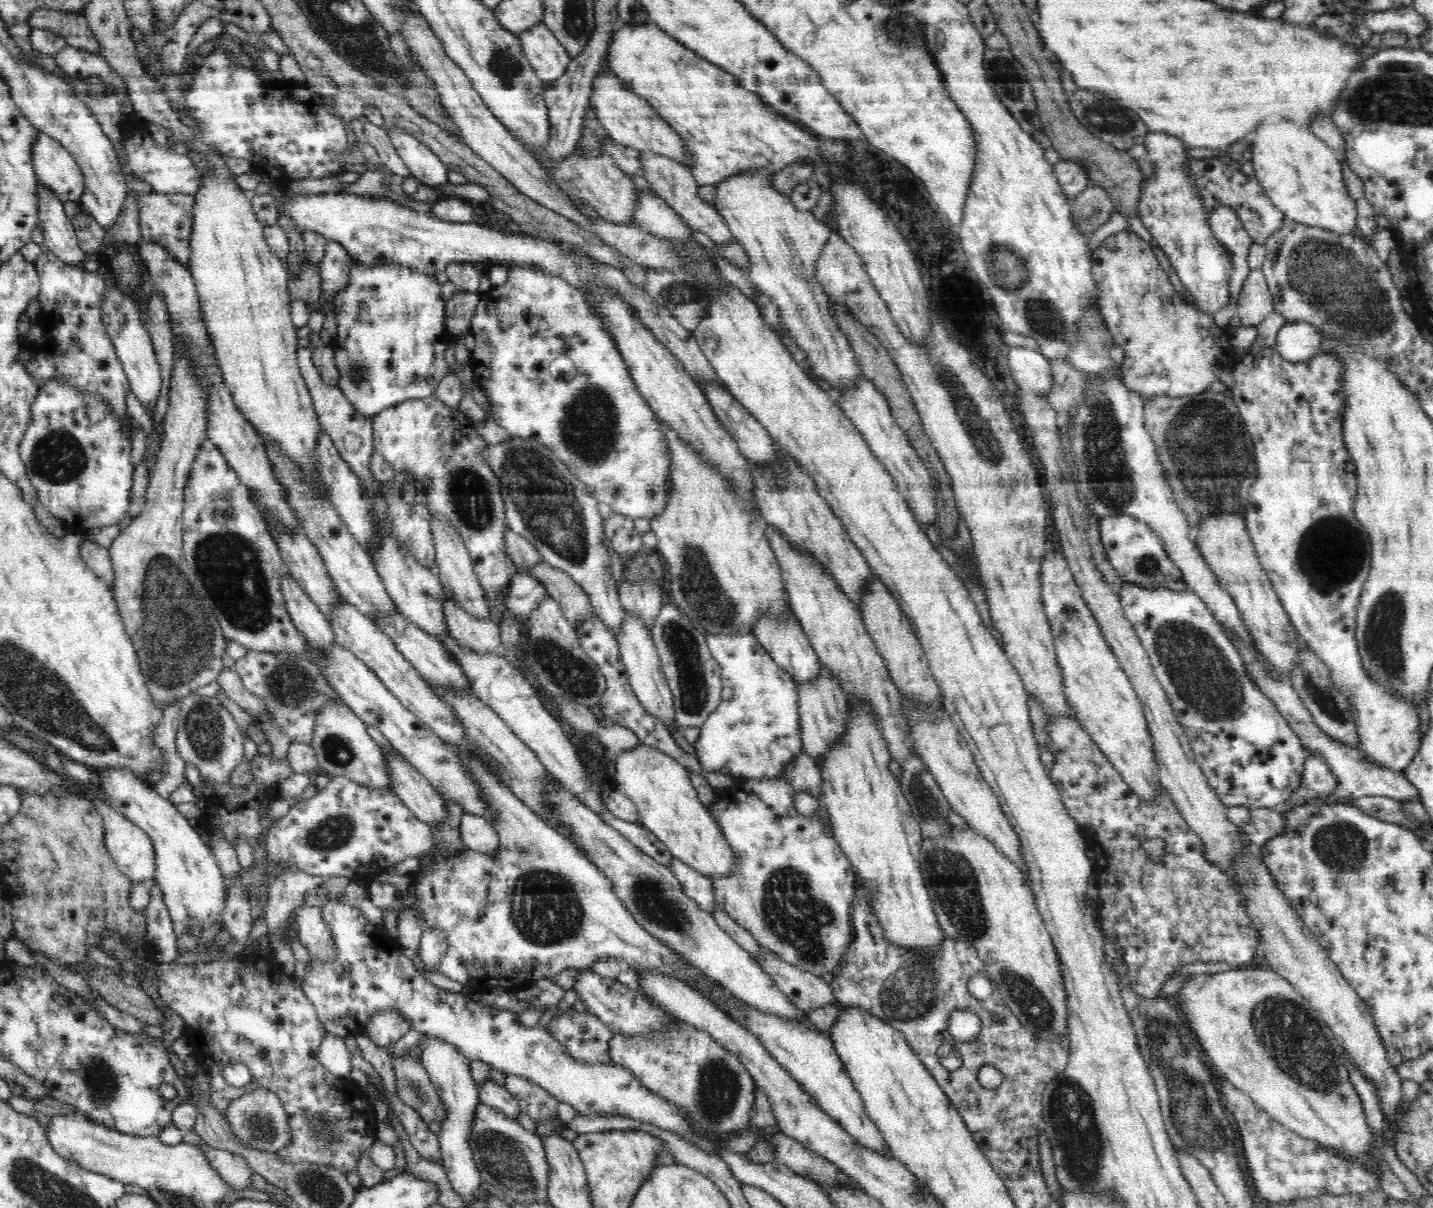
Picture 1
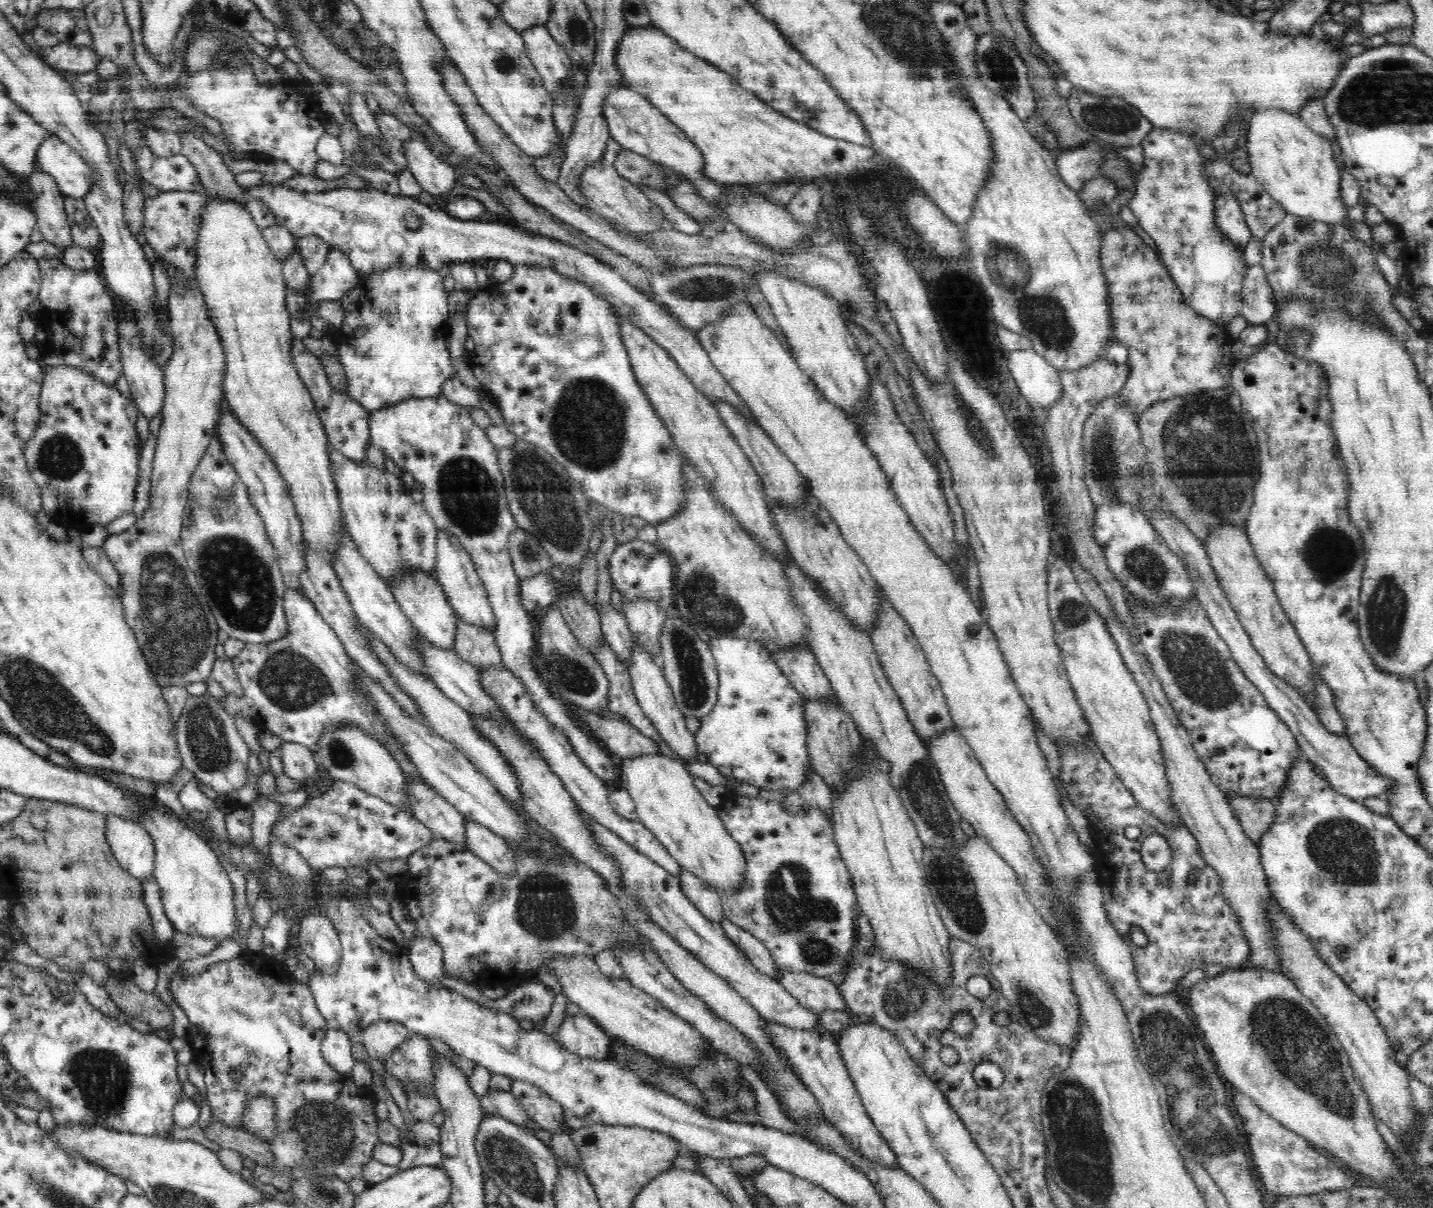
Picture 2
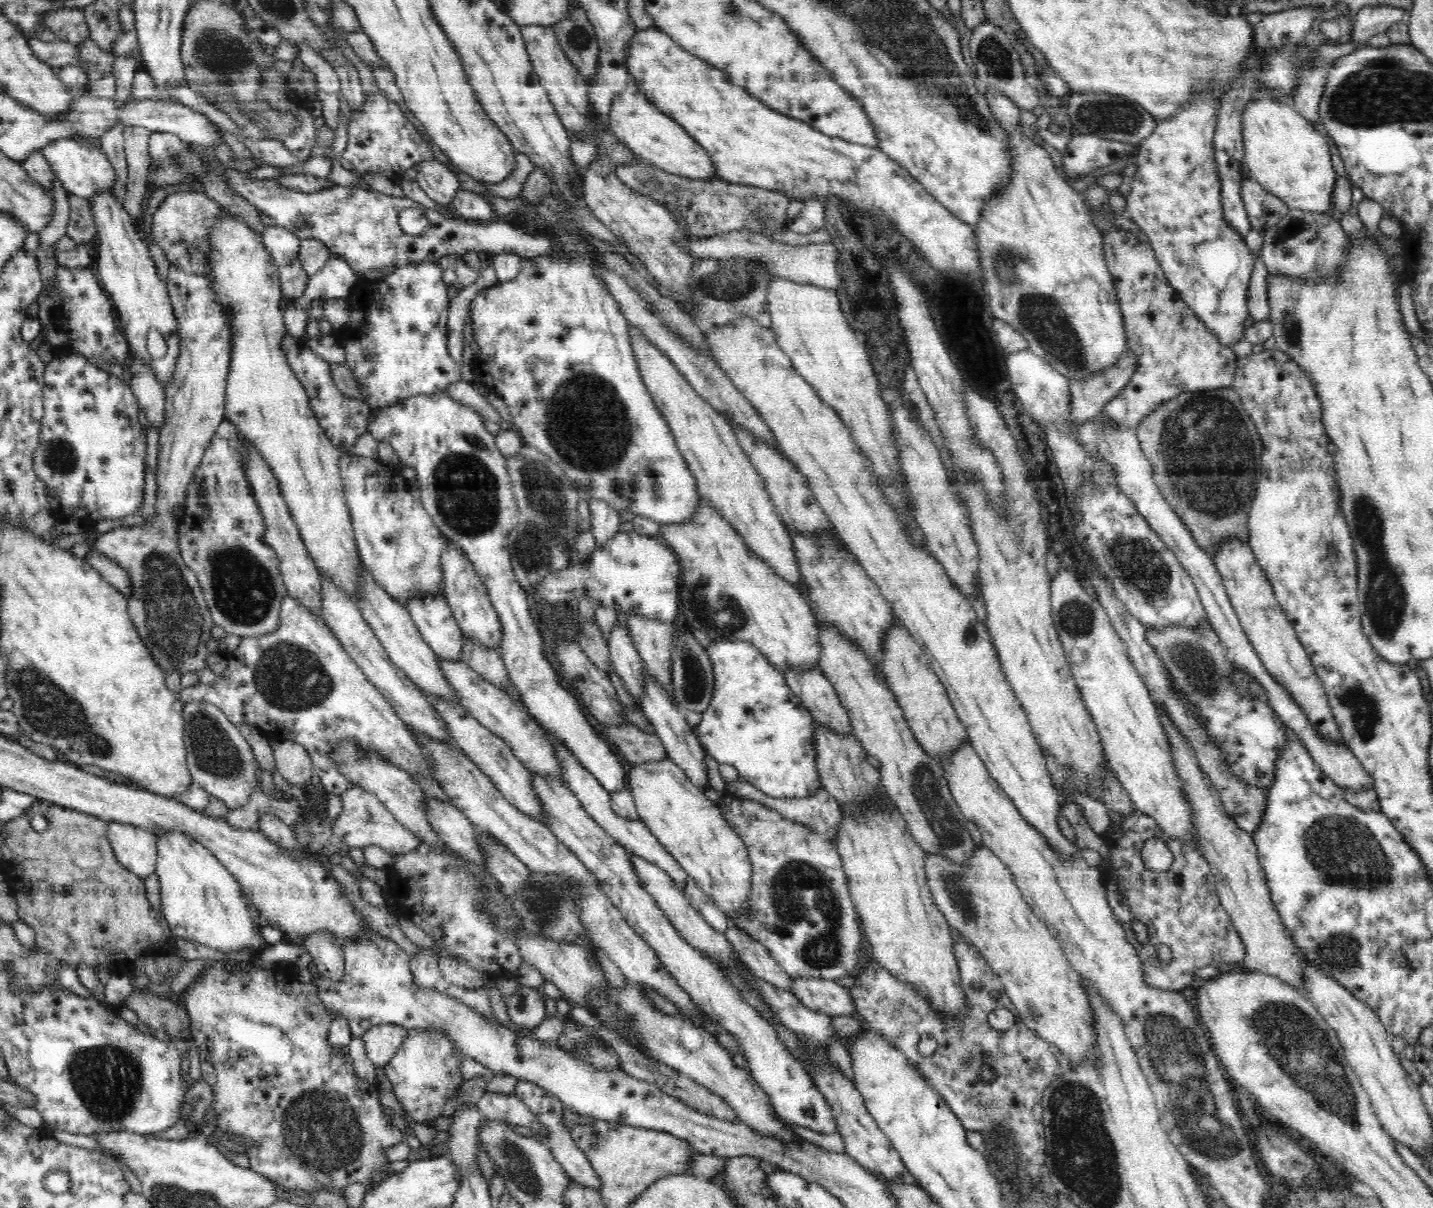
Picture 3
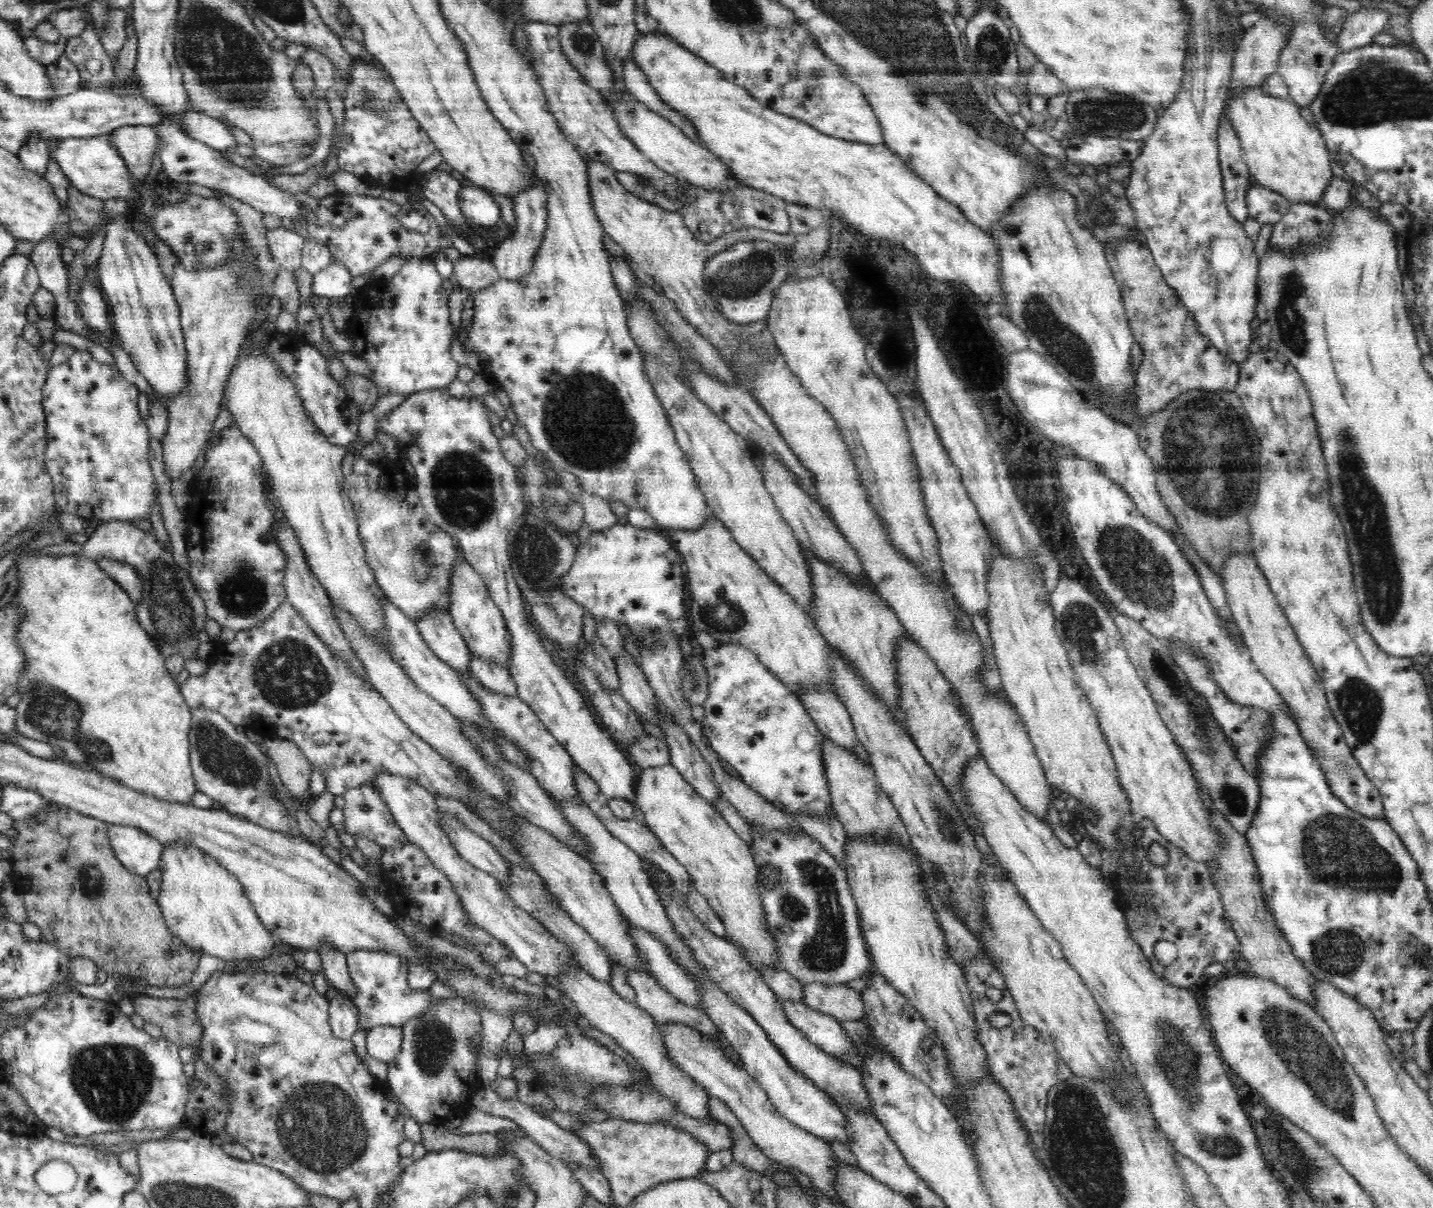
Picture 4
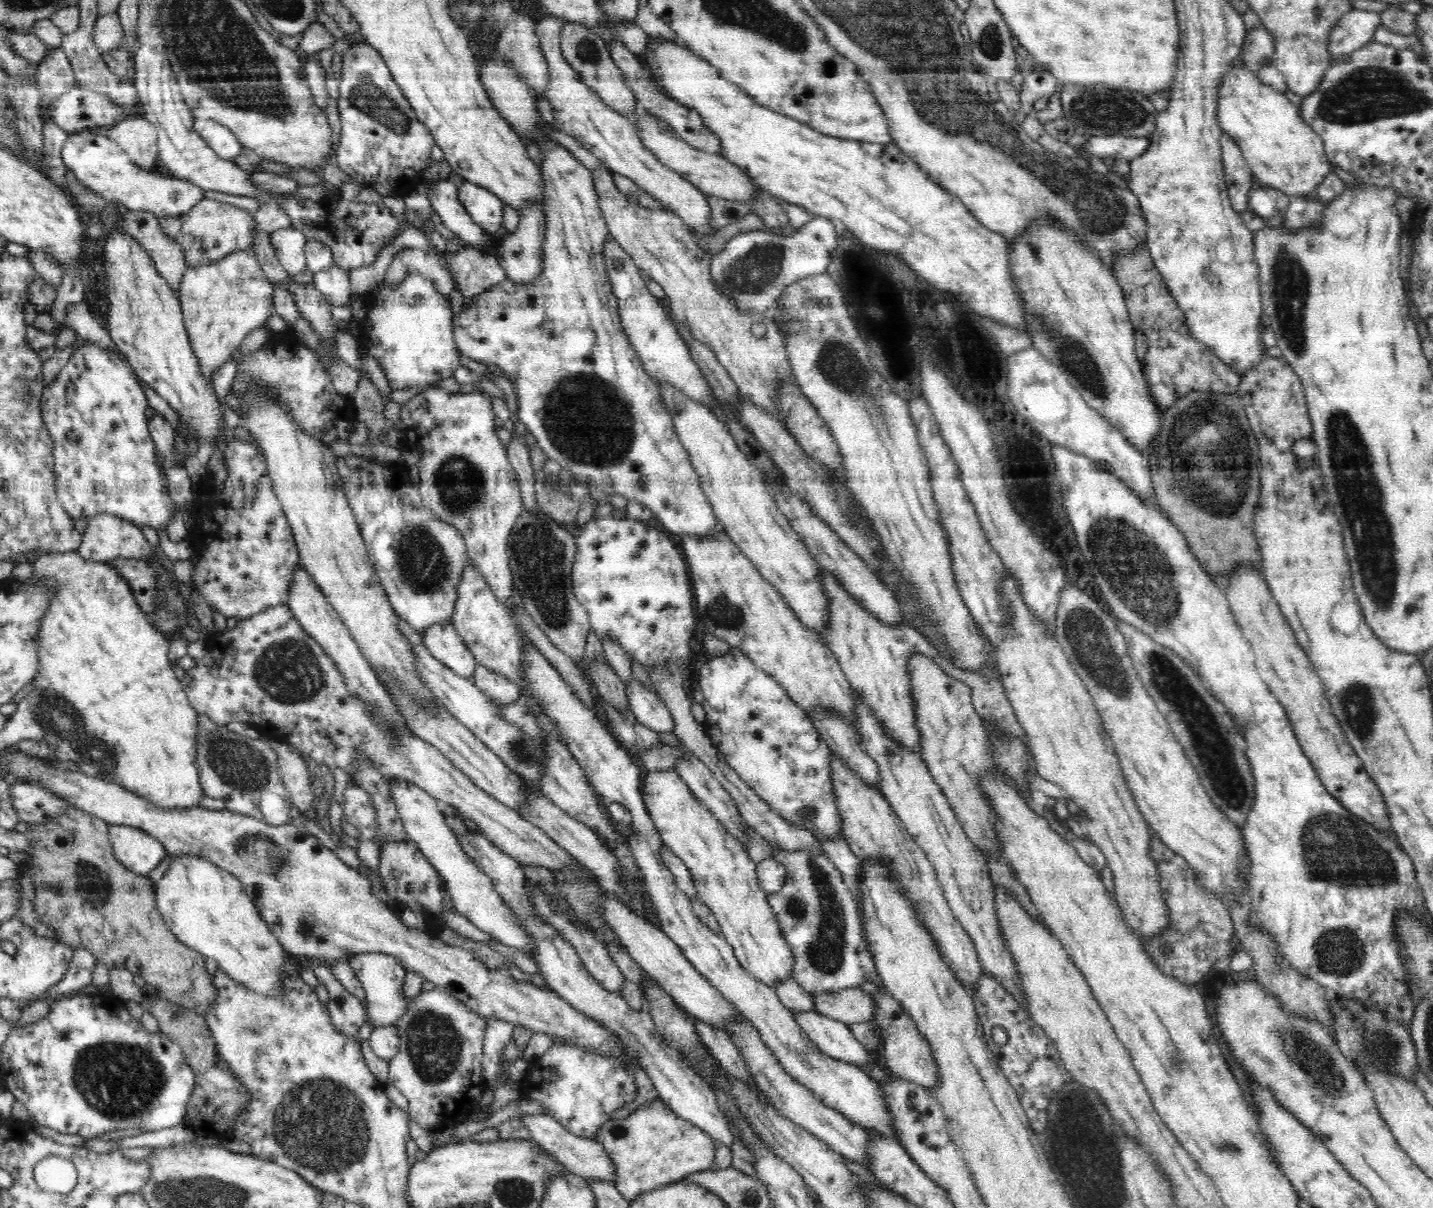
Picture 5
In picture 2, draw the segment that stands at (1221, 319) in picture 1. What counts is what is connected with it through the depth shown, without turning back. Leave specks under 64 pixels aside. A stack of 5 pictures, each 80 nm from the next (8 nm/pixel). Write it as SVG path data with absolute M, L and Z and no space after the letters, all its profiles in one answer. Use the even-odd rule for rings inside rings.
M1226 191L1217 196L1214 207L1216 207L1214 210L1216 227L1220 227L1220 231L1224 235L1228 235L1230 241L1238 246L1244 255L1245 246L1248 244L1252 233L1246 224L1242 207L1240 207L1236 195L1232 195L1232 191Z

